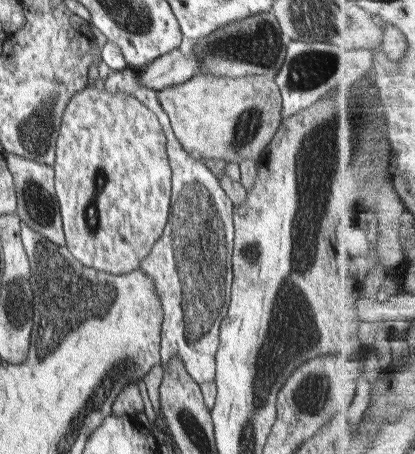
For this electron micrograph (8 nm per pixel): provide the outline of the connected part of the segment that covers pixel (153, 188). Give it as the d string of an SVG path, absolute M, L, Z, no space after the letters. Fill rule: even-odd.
M86 87L68 102L62 116L60 133L56 140L56 159L53 165L55 173L55 190L57 202L60 204L62 223L64 223L64 237L66 237L66 249L73 255L76 261L82 263L83 268L108 271L109 274L120 275L139 269L142 260L147 257L156 241L160 240L164 228L168 223L171 200L171 167L167 158L167 139L163 132L157 115L150 111L140 100L136 100L132 93L122 91L119 94L110 93L106 87L100 91L96 87Z

